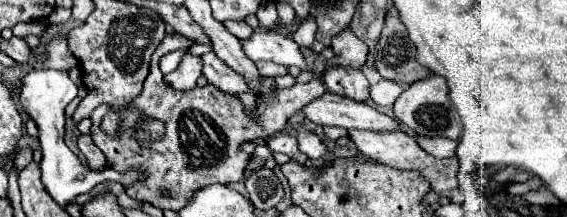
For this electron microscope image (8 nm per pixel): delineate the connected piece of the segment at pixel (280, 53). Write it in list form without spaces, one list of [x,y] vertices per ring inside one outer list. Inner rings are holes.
[[[256,30],[250,40],[242,40],[244,52],[250,60],[270,60],[282,66],[298,66],[302,72],[310,72],[312,68],[306,64],[300,46],[292,38],[284,38],[270,30]]]

